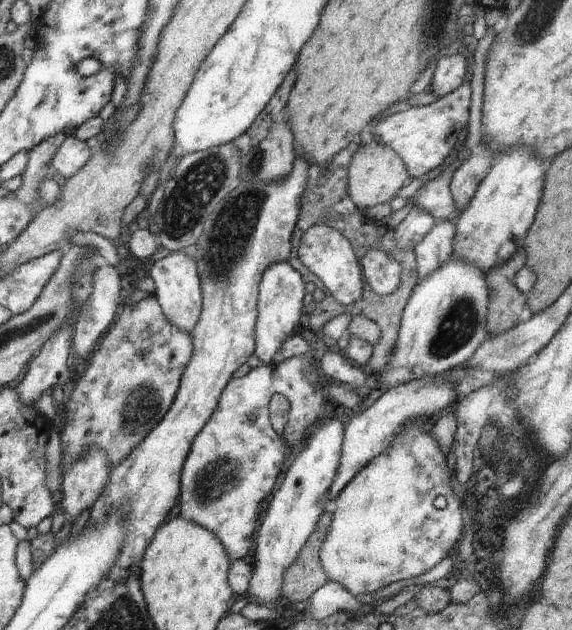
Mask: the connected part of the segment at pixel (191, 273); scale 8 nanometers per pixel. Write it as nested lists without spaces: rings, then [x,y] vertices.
[[[172,252],[169,256],[148,266],[148,276],[155,282],[153,295],[157,298],[169,323],[191,335],[200,318],[202,310],[202,287],[194,257],[180,252]]]

